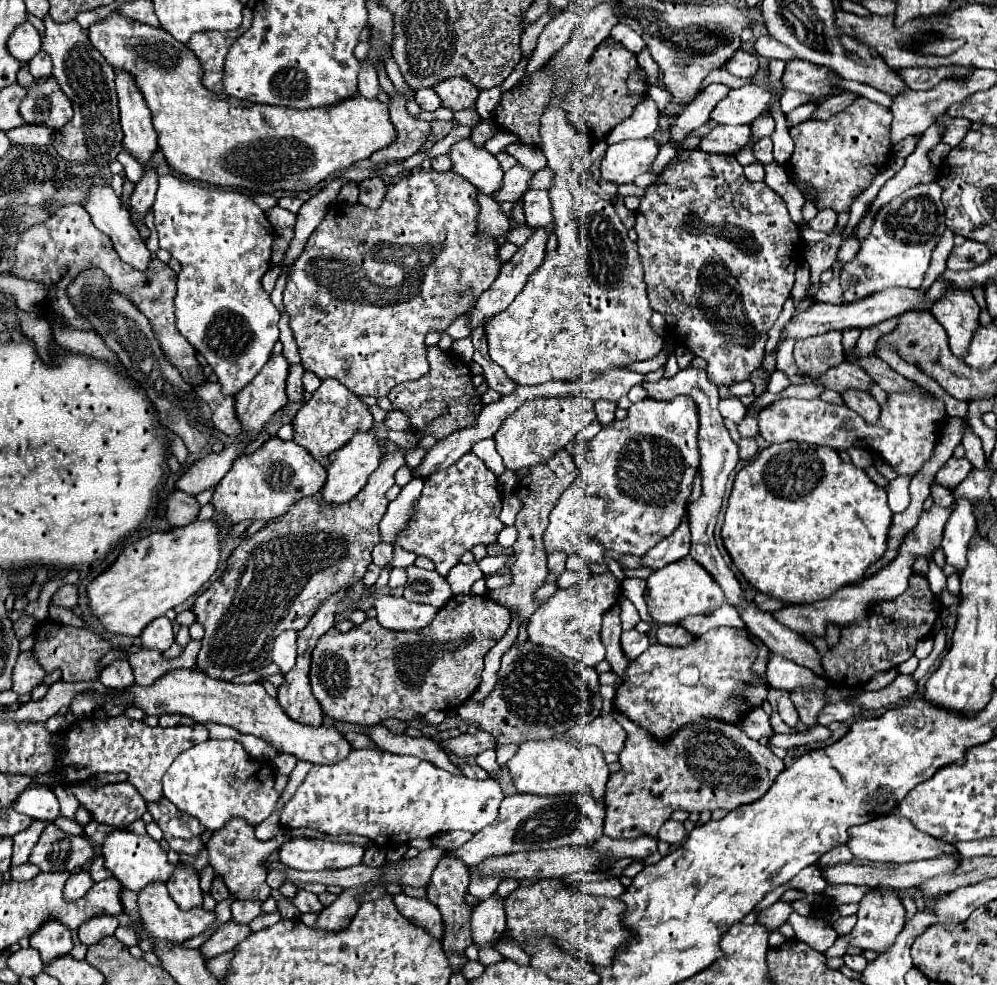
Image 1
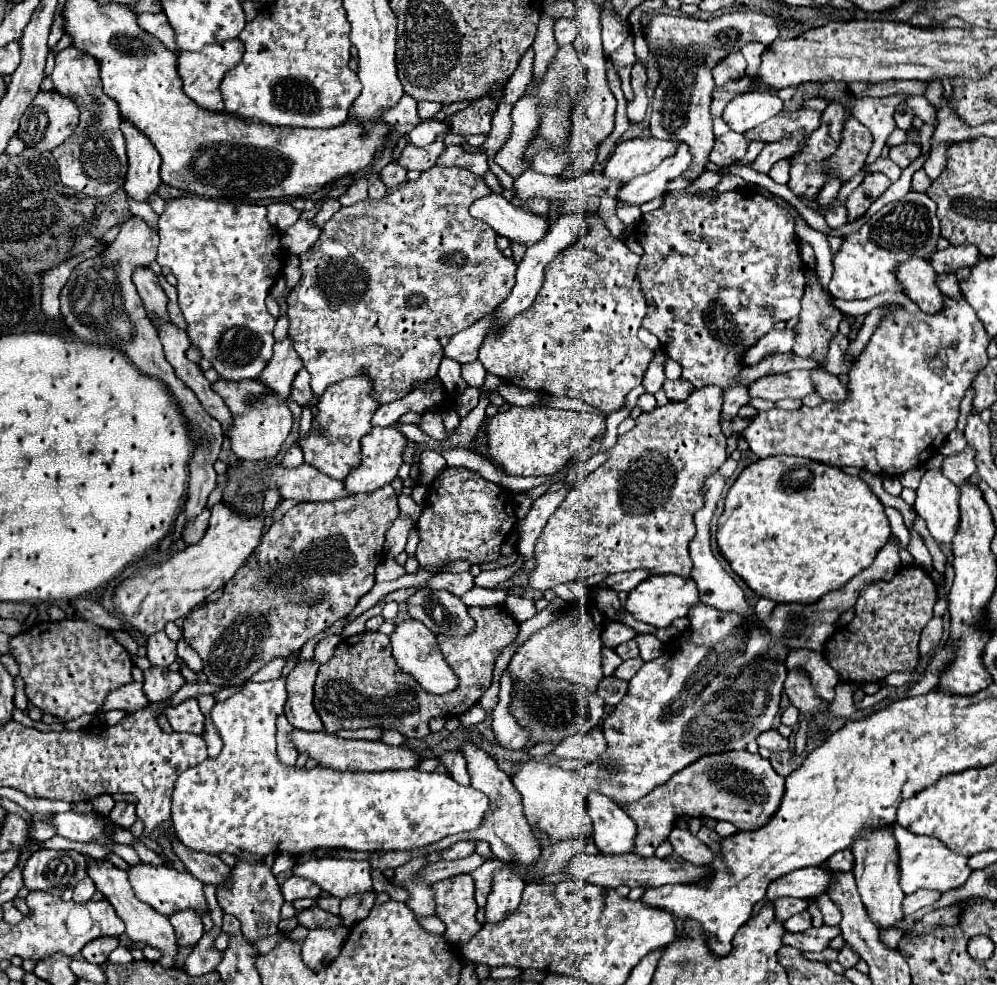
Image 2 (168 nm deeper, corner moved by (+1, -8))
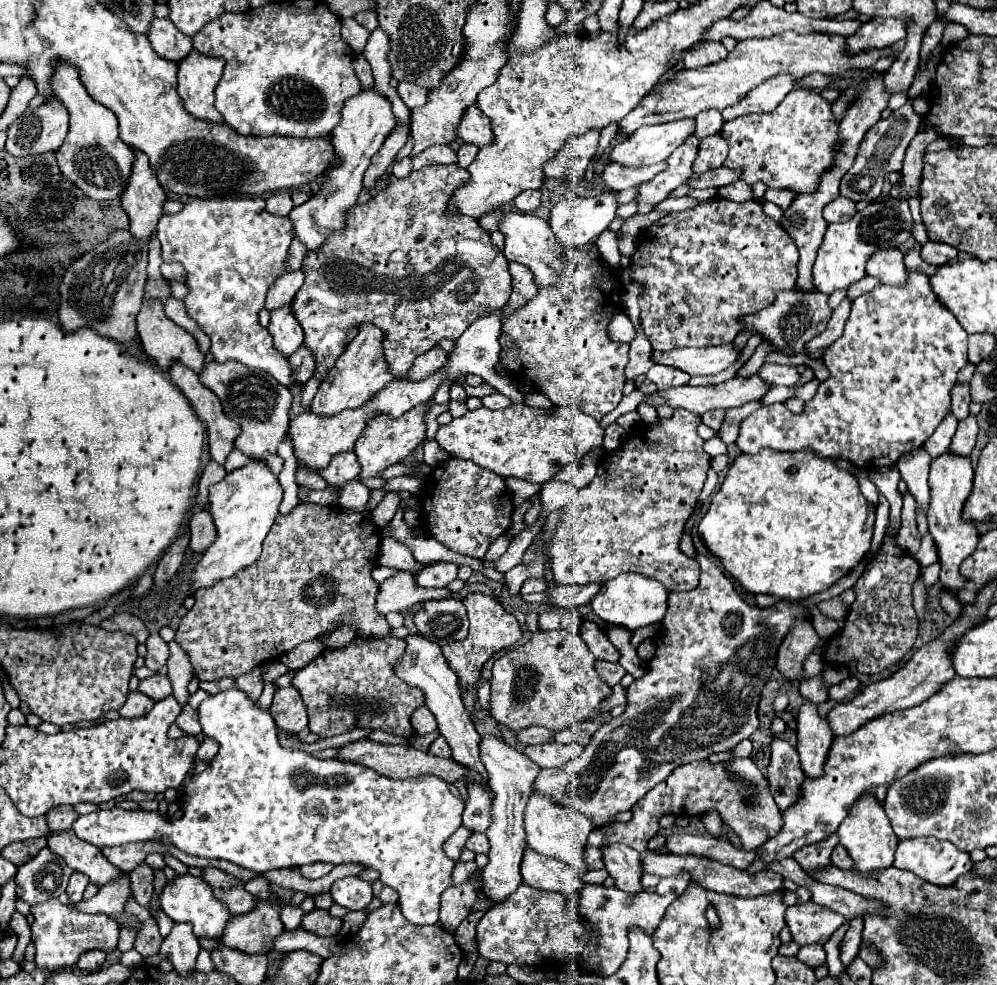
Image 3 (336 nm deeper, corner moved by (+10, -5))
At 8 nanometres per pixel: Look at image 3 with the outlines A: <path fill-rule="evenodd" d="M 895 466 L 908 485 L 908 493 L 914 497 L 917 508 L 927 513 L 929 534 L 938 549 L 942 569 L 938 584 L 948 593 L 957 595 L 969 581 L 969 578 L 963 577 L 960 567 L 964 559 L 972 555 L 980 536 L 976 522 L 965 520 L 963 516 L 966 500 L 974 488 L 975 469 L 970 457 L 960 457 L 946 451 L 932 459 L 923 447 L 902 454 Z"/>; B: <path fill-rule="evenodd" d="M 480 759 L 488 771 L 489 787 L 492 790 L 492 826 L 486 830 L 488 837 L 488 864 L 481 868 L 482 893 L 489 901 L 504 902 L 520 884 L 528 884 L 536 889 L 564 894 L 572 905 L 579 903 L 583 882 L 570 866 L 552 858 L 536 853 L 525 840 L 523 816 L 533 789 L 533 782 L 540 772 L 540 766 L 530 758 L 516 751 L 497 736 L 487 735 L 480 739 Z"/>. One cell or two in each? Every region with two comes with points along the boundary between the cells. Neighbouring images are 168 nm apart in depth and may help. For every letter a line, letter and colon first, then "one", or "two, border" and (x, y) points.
A: two, border (932, 459), (928, 473), (930, 499), (927, 513)
B: two, border (526, 844), (520, 859), (520, 874), (523, 883)

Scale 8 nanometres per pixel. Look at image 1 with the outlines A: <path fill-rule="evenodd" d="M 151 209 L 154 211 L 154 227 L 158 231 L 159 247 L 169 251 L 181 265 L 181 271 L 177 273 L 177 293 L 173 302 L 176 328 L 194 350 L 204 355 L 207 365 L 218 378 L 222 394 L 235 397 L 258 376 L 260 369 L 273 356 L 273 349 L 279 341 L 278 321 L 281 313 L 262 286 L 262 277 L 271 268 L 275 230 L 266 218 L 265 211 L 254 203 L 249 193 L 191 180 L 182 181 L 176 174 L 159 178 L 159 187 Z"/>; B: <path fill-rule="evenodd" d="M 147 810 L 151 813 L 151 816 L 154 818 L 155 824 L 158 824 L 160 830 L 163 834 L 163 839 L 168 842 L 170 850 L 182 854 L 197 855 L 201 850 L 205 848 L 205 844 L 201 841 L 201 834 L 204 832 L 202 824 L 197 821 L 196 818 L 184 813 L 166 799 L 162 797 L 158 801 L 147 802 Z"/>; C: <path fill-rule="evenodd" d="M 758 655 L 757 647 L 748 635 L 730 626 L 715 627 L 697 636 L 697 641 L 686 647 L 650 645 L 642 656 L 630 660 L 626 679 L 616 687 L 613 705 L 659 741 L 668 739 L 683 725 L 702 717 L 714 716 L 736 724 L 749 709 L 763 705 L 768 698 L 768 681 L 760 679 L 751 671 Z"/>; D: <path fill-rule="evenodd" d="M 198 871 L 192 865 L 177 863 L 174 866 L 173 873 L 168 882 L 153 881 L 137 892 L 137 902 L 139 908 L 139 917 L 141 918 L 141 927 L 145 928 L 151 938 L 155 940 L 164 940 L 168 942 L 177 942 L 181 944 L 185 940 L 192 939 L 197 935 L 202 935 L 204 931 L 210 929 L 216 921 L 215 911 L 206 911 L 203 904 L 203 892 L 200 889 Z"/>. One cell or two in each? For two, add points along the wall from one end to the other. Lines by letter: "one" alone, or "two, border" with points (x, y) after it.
A: one
B: one
C: one
D: two, border (165, 882), (169, 896), (182, 909), (195, 905), (201, 906)

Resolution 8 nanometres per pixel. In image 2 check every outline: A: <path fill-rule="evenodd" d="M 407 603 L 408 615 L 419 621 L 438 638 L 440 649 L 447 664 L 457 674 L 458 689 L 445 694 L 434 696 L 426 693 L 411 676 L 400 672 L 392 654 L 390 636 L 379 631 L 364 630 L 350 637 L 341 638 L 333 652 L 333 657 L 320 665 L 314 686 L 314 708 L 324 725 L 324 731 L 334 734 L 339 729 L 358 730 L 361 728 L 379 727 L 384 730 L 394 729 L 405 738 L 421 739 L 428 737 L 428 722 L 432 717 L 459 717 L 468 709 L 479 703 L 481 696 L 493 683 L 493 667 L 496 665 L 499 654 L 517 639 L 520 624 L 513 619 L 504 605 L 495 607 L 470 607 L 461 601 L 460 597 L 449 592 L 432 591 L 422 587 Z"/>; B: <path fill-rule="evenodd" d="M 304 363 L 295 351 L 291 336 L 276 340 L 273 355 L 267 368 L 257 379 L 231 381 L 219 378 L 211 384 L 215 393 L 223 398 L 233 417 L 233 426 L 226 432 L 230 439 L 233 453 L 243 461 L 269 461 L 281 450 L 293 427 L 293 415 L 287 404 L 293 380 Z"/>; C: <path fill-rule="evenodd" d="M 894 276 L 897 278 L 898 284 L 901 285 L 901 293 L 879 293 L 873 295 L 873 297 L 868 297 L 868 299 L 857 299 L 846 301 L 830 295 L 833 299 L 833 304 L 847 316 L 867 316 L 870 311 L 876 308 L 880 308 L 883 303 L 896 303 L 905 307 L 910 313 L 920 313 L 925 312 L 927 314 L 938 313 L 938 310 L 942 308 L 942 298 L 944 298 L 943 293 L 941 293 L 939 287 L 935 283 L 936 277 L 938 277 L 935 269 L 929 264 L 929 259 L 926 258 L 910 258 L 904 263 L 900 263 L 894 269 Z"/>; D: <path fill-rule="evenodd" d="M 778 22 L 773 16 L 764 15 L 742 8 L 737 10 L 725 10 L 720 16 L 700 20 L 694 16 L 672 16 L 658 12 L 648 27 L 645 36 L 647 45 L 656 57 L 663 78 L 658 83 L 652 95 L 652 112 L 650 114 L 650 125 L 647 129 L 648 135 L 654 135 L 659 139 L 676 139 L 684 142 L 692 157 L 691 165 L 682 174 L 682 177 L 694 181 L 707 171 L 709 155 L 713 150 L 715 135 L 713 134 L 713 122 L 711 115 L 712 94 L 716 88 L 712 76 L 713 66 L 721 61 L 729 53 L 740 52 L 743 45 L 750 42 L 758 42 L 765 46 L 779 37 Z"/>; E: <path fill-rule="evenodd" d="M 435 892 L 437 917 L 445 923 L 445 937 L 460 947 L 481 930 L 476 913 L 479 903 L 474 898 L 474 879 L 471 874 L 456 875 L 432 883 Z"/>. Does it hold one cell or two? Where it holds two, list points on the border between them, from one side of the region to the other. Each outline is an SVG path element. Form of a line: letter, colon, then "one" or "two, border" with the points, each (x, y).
A: two, border (469, 608), (468, 613), (475, 625), (471, 632), (464, 637), (437, 637)
B: two, border (258, 380), (272, 390), (286, 400)
C: two, border (901, 291), (912, 301), (922, 311)
D: one
E: one

